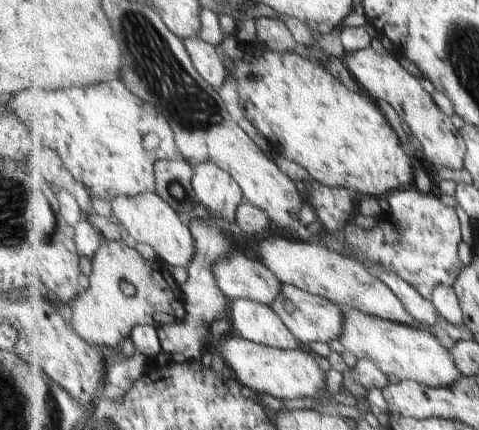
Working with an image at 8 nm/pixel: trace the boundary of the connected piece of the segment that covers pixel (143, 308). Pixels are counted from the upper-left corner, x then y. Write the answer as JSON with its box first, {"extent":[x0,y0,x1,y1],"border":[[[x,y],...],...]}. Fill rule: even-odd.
{"extent":[70,238,187,349],"border":[[[104,238],[100,253],[93,258],[89,288],[80,292],[78,299],[70,304],[73,323],[78,333],[95,344],[119,349],[122,341],[128,339],[132,330],[139,325],[161,328],[182,322],[187,315],[183,295],[176,296],[175,278],[166,279],[155,261],[144,259],[135,248],[122,240]]]}

